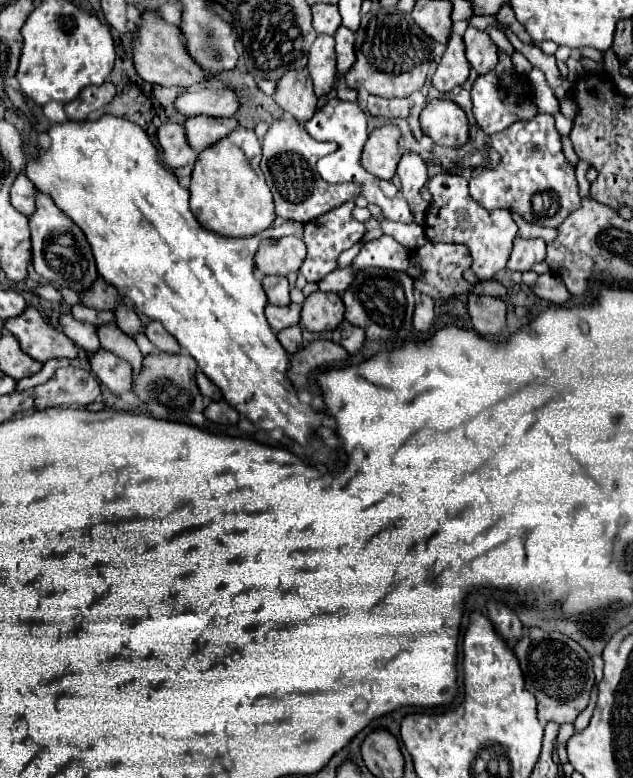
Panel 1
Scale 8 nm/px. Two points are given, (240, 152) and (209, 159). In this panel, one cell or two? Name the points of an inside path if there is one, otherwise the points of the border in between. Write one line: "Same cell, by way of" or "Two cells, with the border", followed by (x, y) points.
Same cell, by way of (224, 160)

